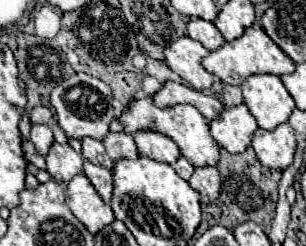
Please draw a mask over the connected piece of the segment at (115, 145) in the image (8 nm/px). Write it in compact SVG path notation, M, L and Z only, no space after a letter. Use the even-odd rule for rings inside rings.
M111 132L105 140L103 140L107 154L117 160L117 158L137 158L137 146L133 142L133 136L127 132Z

